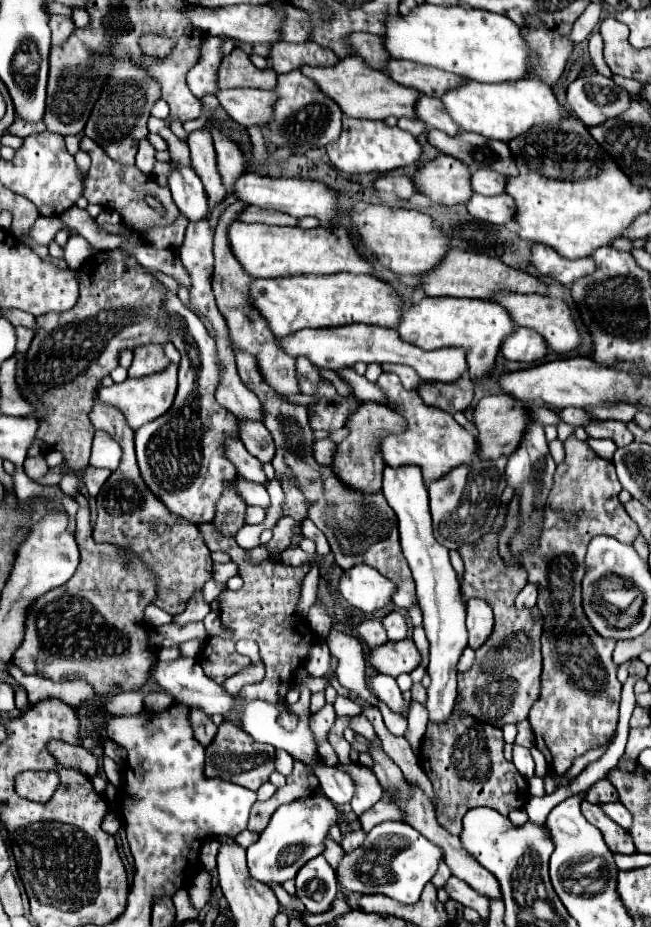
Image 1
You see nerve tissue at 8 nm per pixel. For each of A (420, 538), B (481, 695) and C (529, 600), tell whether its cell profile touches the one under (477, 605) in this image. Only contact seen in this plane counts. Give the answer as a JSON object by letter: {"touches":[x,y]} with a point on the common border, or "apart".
{"A":{"touches":[465,625]},"B":{"touches":[493,617]},"C":"apart"}

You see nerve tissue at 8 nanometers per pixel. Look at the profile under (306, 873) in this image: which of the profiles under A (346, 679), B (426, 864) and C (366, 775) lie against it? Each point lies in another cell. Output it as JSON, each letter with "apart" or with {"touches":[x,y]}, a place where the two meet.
{"A":"apart","B":{"touches":[336,880]},"C":"apart"}

